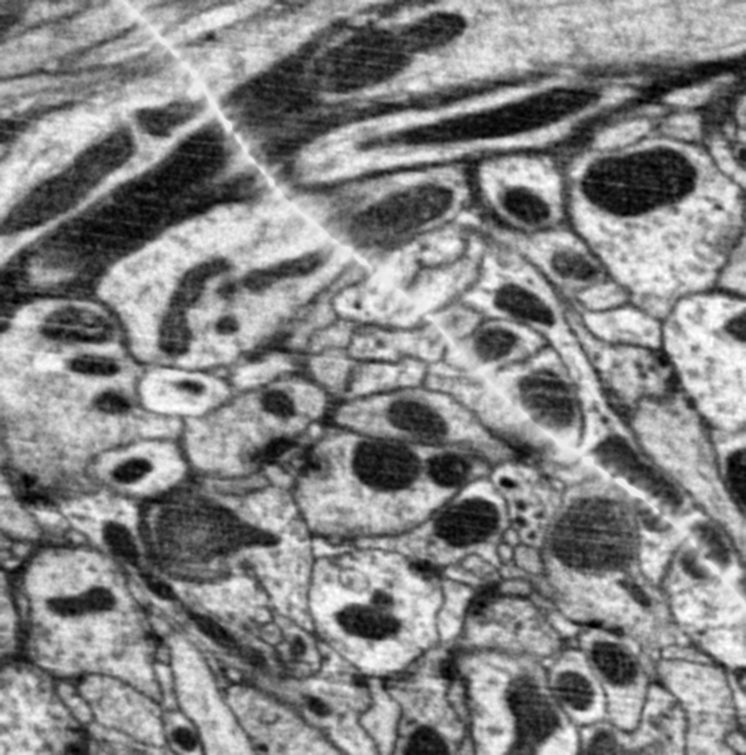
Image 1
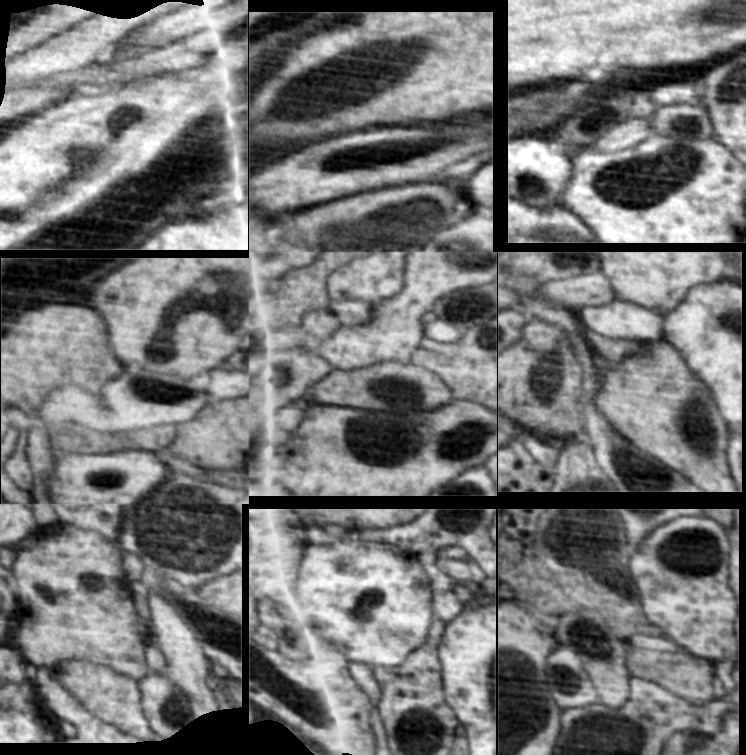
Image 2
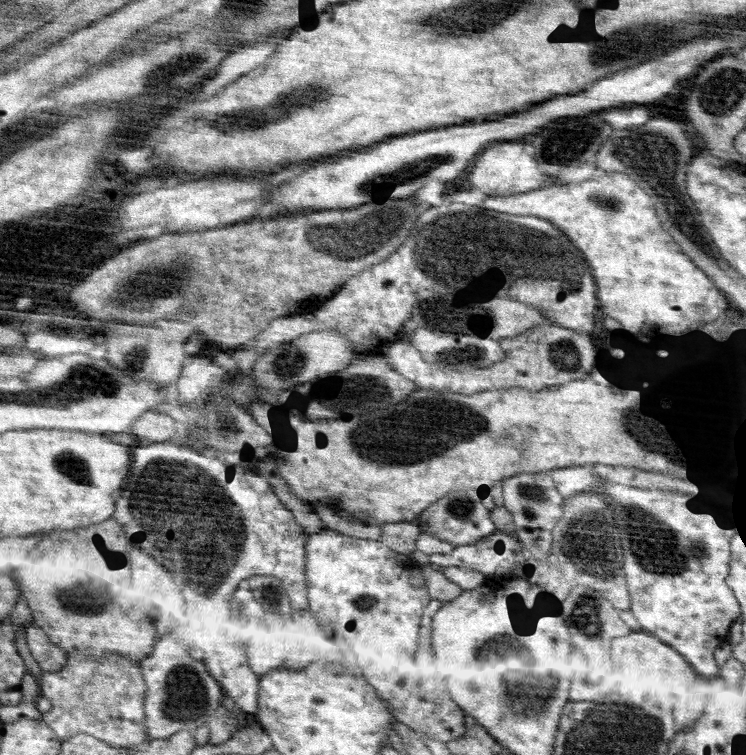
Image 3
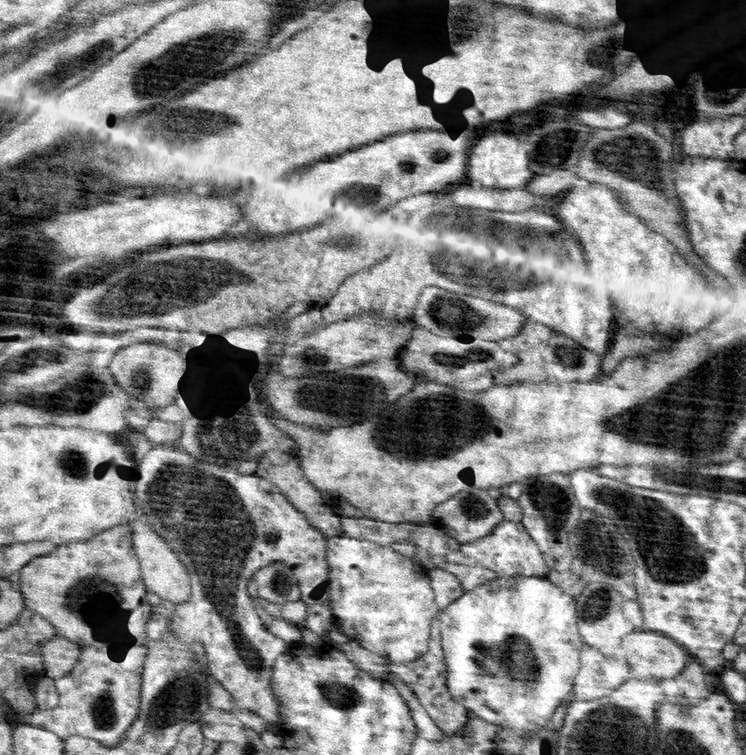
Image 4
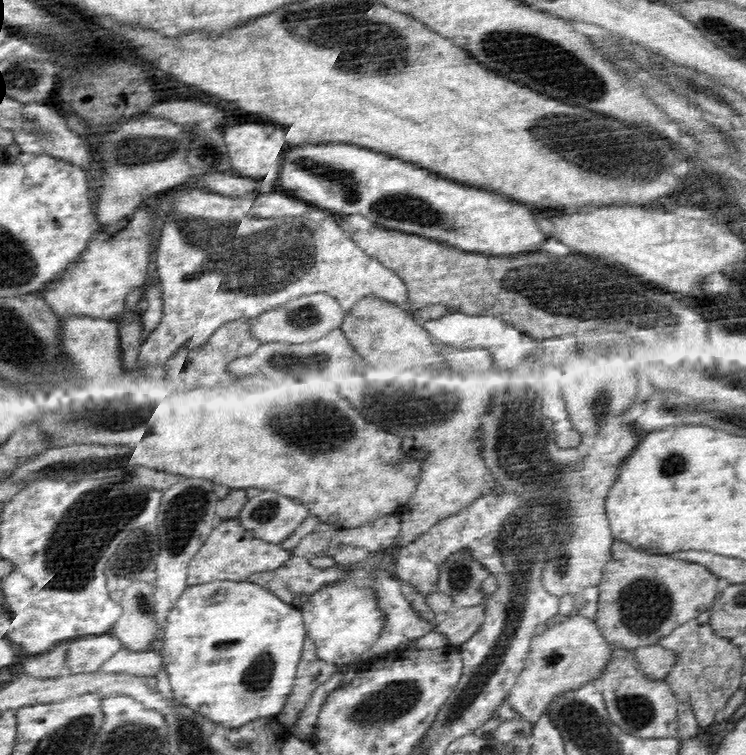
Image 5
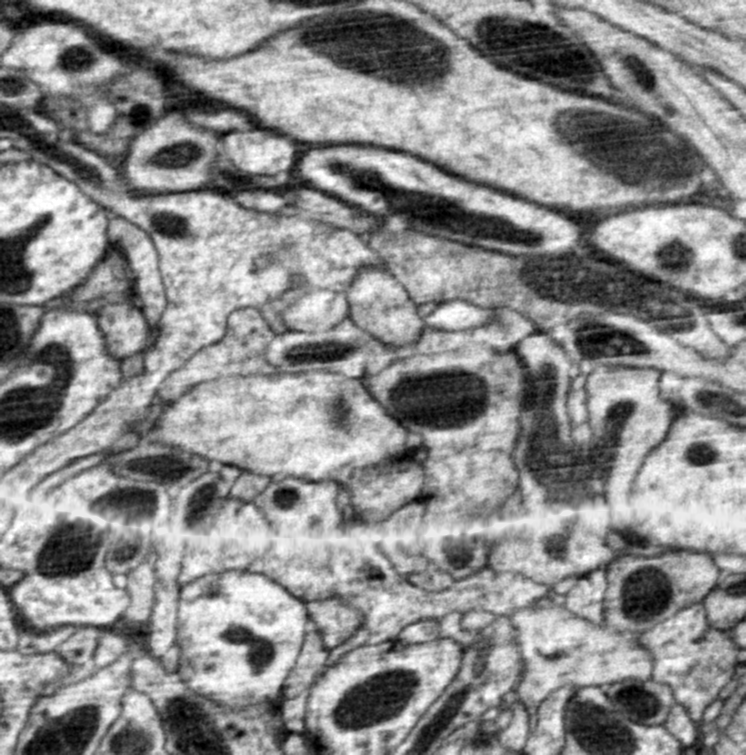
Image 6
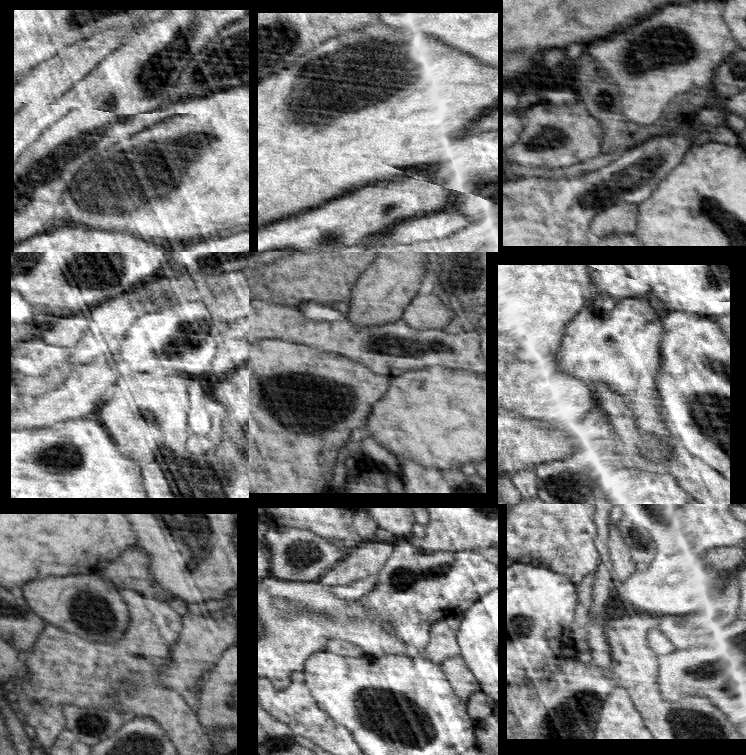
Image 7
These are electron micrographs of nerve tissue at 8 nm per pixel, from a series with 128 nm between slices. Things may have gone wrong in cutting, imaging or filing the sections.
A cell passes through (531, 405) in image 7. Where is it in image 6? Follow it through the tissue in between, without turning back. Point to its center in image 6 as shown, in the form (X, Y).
(239, 352)

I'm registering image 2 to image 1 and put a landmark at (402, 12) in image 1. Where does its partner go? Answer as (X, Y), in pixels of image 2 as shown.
(402, 24)

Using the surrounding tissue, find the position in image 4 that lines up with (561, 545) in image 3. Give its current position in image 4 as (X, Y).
(571, 547)

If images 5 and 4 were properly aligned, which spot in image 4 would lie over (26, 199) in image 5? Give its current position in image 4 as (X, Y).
(724, 206)

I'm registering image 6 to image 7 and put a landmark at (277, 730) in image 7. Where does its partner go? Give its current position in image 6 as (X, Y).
(482, 716)

